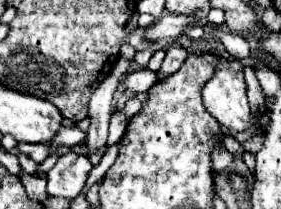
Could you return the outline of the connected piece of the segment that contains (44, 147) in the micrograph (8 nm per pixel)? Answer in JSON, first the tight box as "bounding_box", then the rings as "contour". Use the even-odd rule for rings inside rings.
{"bounding_box":[18,139,52,163],"contour":[[[52,139],[46,141],[46,143],[28,143],[28,145],[18,143],[18,151],[26,153],[26,155],[28,155],[30,159],[34,159],[36,163],[42,163],[42,161],[48,157],[50,147],[52,147]]]}

